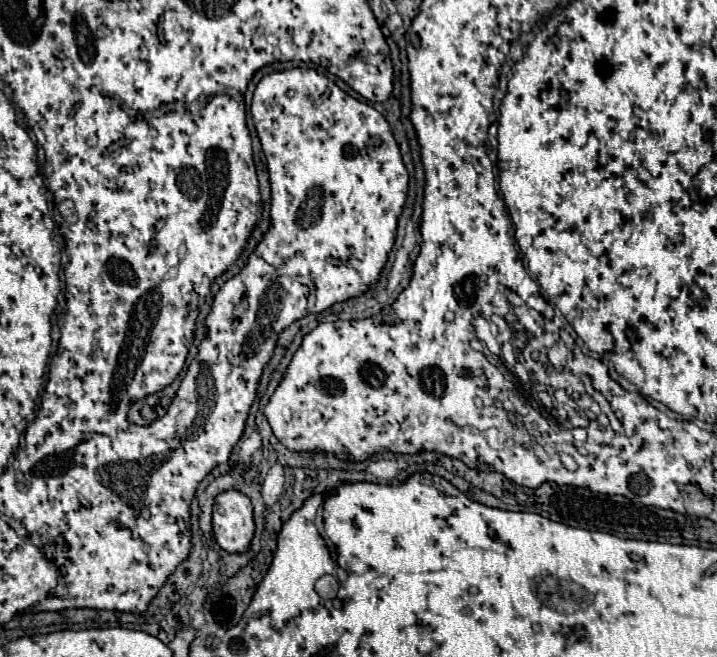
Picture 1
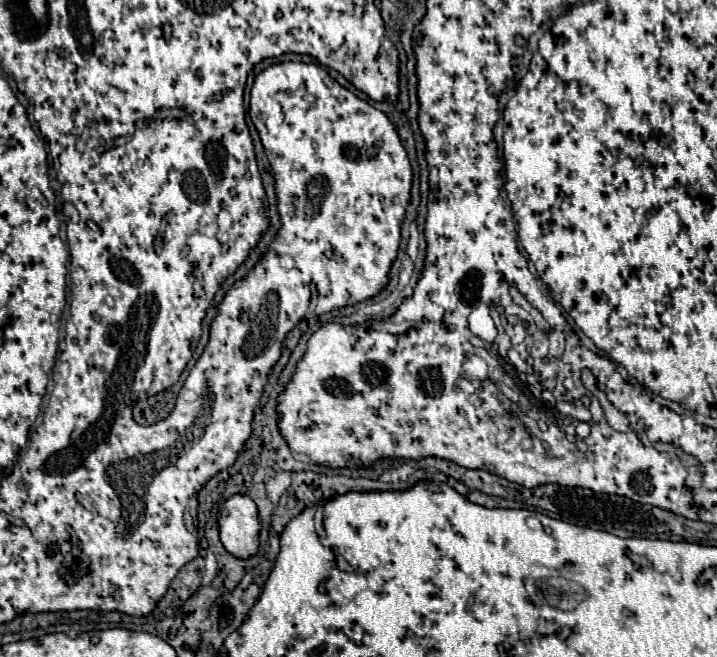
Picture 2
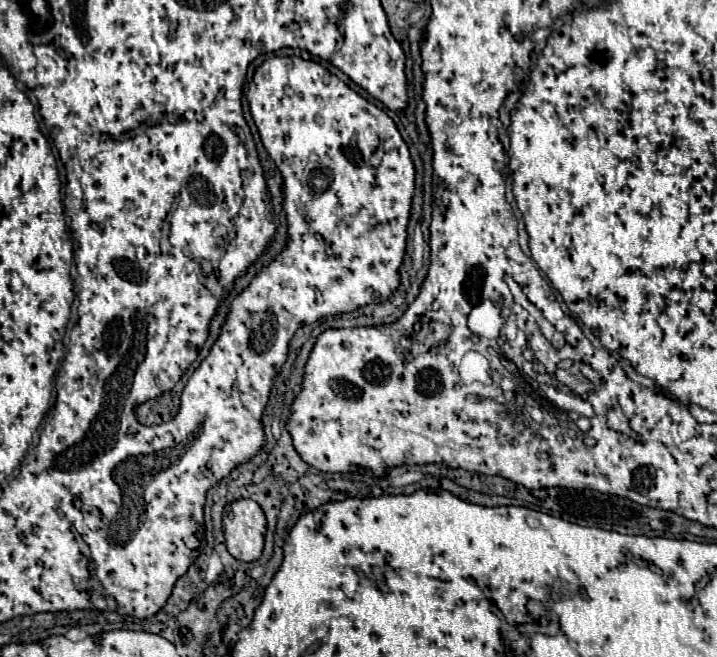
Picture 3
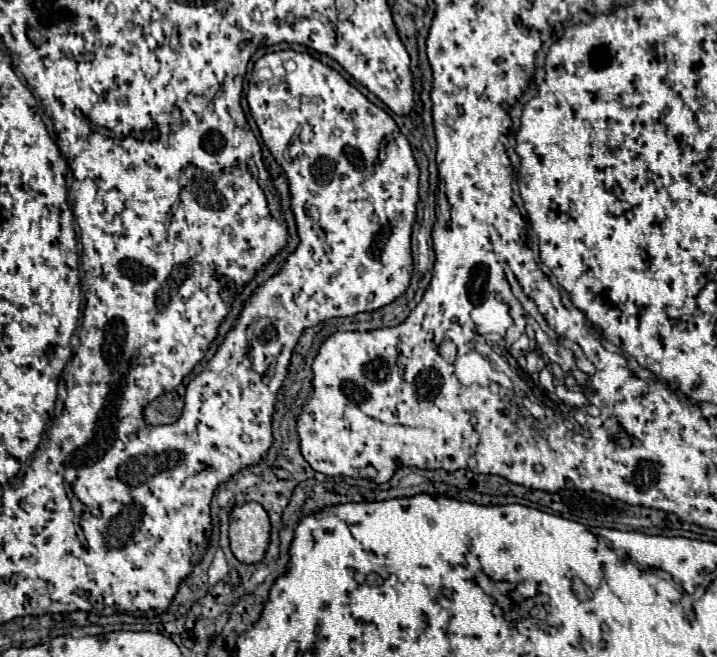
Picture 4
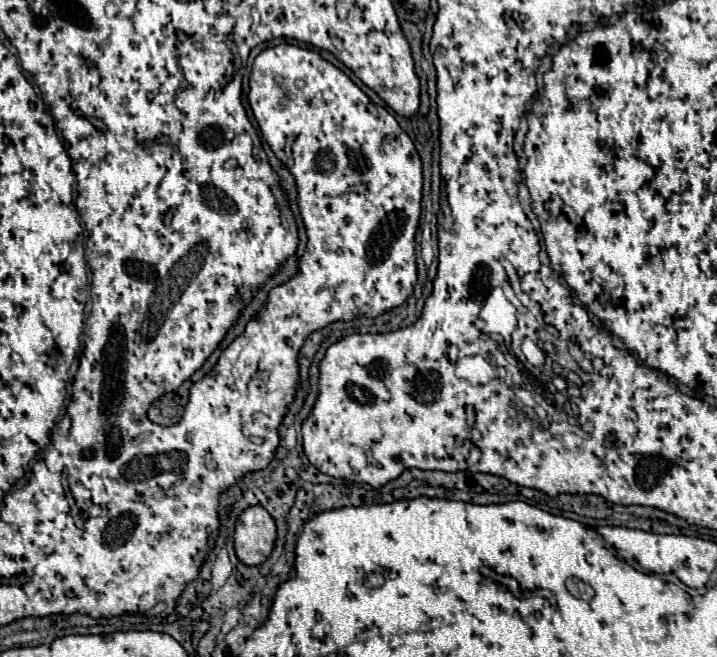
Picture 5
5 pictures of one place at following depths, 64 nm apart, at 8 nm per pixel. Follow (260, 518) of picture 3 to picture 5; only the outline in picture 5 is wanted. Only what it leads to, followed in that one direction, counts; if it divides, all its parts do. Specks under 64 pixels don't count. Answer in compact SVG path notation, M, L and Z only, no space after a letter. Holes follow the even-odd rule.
M250 506L236 522L234 548L246 566L260 566L270 556L276 542L274 518L262 506Z

